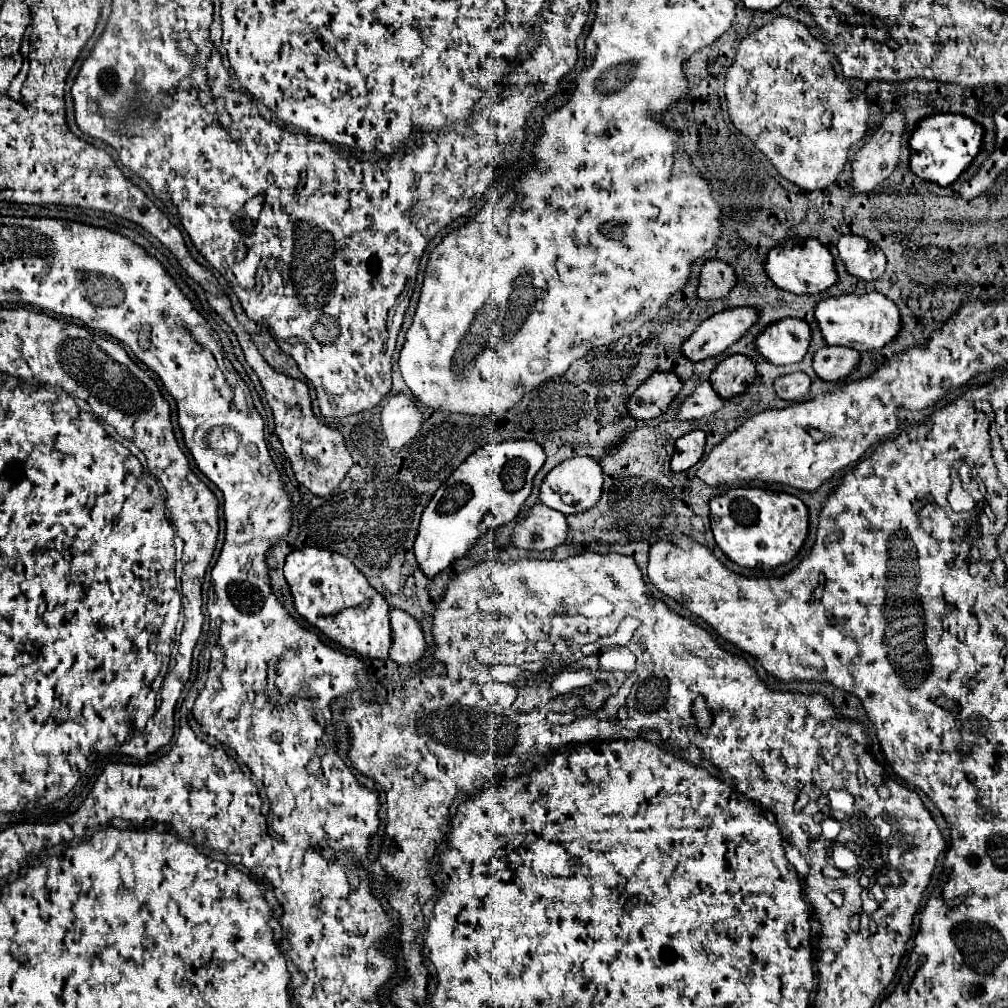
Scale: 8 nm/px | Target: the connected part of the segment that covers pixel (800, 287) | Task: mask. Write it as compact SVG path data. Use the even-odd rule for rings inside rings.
M815 237L807 239L789 239L779 247L773 247L765 259L765 275L783 291L795 293L795 295L815 295L823 293L837 281L833 257L829 249L819 243ZM801 241L801 243L799 243Z

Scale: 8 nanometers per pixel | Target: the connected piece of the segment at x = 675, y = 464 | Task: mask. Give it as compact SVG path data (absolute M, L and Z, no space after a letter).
M699 429L679 437L675 441L675 453L673 453L673 459L671 459L671 471L679 473L679 471L687 471L689 467L693 467L703 455L703 447L705 447L705 433L699 431Z

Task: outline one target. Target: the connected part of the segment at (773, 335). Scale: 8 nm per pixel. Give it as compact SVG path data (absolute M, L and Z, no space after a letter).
M779 319L755 337L755 351L771 365L799 363L811 343L809 325L801 319Z

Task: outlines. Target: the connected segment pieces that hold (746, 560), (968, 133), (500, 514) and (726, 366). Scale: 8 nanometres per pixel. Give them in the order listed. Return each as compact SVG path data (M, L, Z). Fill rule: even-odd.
M761 487L725 489L709 501L711 529L719 549L741 567L773 569L789 563L807 537L807 507L787 493L773 493Z
M951 113L931 115L931 119L923 119L915 127L909 139L911 149L909 169L923 181L939 183L941 187L953 185L957 177L969 167L969 163L981 151L981 139L983 139L981 125L967 119L965 115L951 115Z
M531 439L483 445L471 453L437 489L423 511L415 539L415 555L421 571L427 577L435 577L457 557L463 557L485 531L513 521L533 489L533 477L543 467L543 459L543 447Z
M731 355L713 369L709 381L721 399L731 399L755 381L755 363L745 355Z

